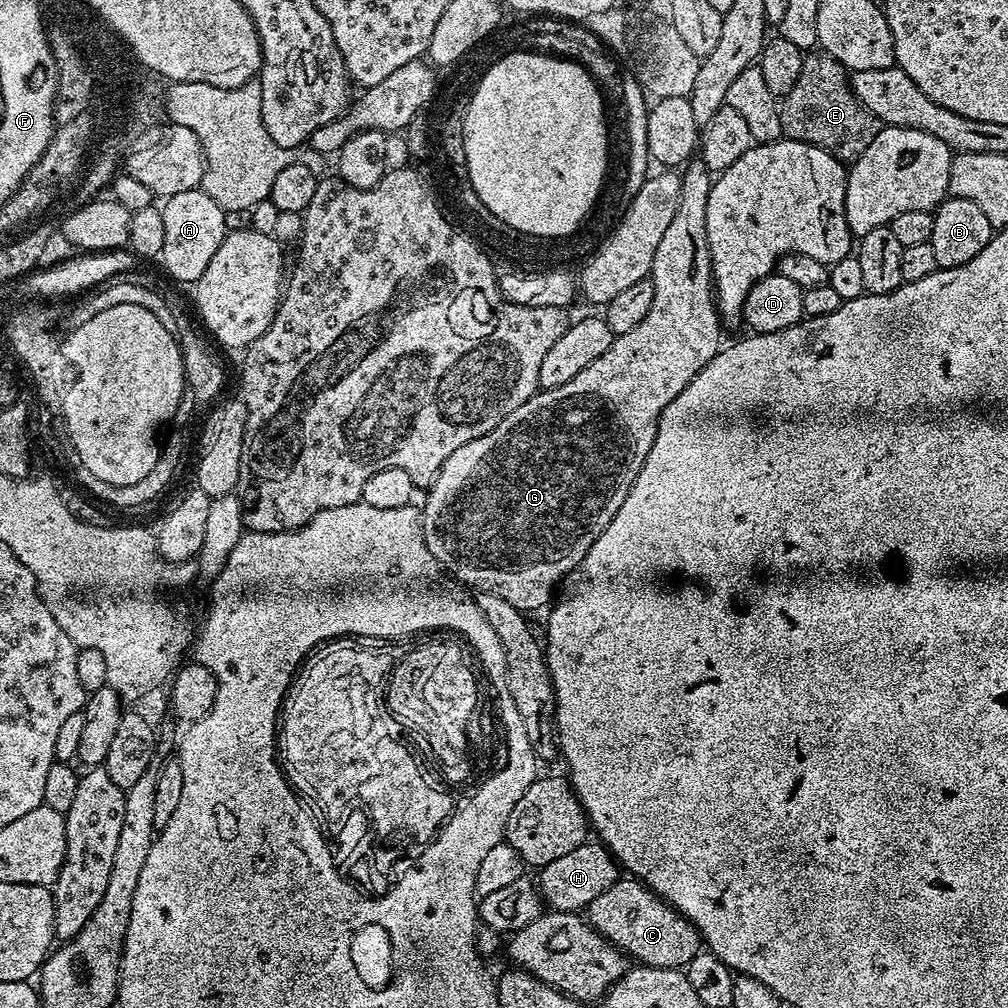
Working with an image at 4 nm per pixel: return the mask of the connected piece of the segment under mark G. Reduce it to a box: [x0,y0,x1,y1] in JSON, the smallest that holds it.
[422,158,722,614]

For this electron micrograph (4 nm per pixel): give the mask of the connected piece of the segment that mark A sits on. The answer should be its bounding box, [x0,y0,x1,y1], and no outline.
[158,187,226,286]

